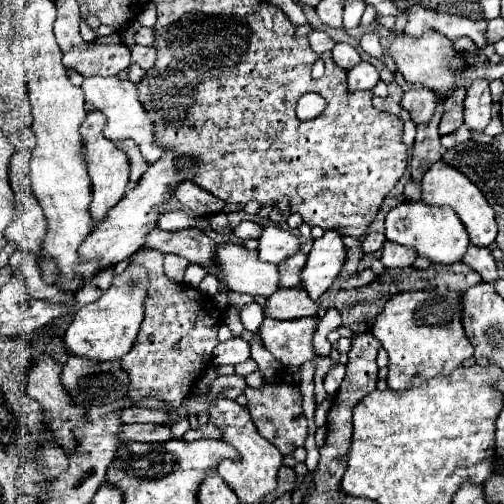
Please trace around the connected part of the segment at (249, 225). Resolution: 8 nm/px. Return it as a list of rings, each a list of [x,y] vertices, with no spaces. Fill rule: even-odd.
[[[250,220],[250,222],[242,222],[238,228],[234,228],[234,234],[236,234],[238,238],[246,240],[246,238],[256,238],[258,234],[262,234],[262,230],[264,230],[262,224]]]

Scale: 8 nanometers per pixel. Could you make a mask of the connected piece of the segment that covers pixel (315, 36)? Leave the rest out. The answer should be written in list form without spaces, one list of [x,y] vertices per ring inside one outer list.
[[[312,30],[308,34],[308,42],[310,42],[310,48],[316,52],[316,54],[322,54],[322,52],[328,52],[334,48],[334,40],[326,34],[326,32],[320,32],[320,30]]]

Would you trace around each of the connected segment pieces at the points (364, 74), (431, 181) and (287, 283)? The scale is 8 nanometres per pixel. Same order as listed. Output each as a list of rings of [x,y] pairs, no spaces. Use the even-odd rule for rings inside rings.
[[[360,62],[348,70],[350,90],[370,90],[380,80],[378,70],[370,62]]]
[[[436,162],[430,166],[430,170],[422,178],[422,202],[426,204],[436,204],[436,206],[450,206],[462,220],[470,242],[476,246],[490,246],[496,238],[496,220],[494,220],[494,210],[486,202],[484,194],[474,186],[466,176],[460,174],[460,170],[454,170],[446,162]]]
[[[298,252],[296,256],[284,260],[278,268],[280,268],[280,286],[284,288],[294,288],[294,286],[300,286],[300,272],[302,272],[302,266],[306,266],[306,254],[304,252]]]

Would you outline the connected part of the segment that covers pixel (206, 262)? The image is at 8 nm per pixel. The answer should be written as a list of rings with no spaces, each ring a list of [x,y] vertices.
[[[154,228],[148,238],[146,246],[160,250],[162,254],[178,254],[188,258],[192,264],[198,266],[210,266],[210,258],[214,258],[214,242],[206,236],[206,232],[200,234],[198,228],[184,228],[174,232],[164,232],[160,228]]]

